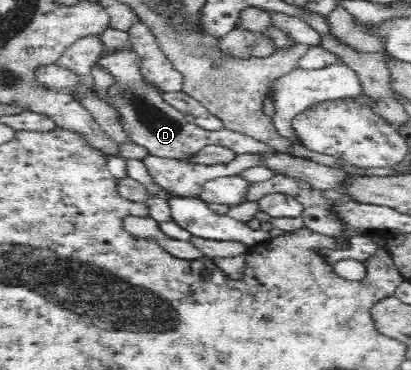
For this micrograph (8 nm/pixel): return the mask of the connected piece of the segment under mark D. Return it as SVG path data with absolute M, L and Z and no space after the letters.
M133 50L111 52L100 56L98 63L107 68L113 76L113 83L106 88L108 103L118 112L120 124L128 134L128 140L143 146L149 154L170 159L187 160L198 153L204 146L219 144L234 150L236 154L276 153L264 142L250 136L227 130L225 128L211 131L188 122L181 111L169 105L163 99L163 91L159 87L147 83L141 75L141 59Z

